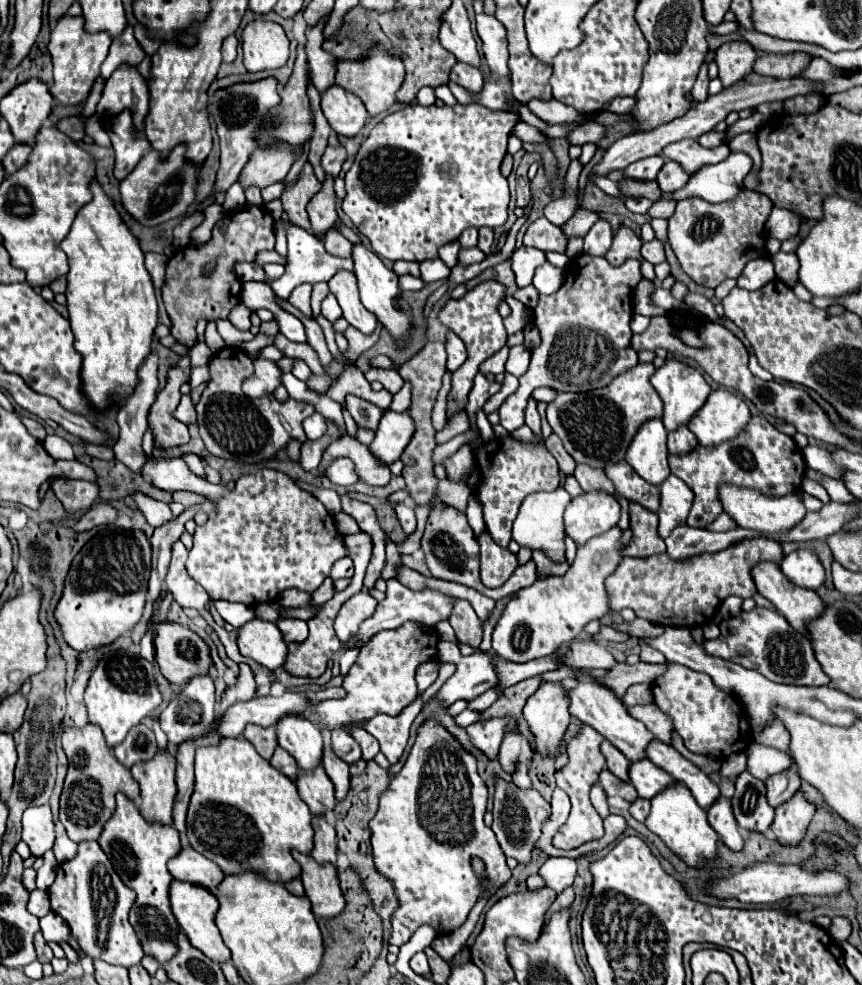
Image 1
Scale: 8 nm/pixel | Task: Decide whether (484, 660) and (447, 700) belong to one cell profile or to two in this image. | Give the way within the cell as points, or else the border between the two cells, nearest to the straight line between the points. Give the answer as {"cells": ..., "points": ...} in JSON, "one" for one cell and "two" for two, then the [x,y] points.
{"cells":"one","points":[[466,681]]}

